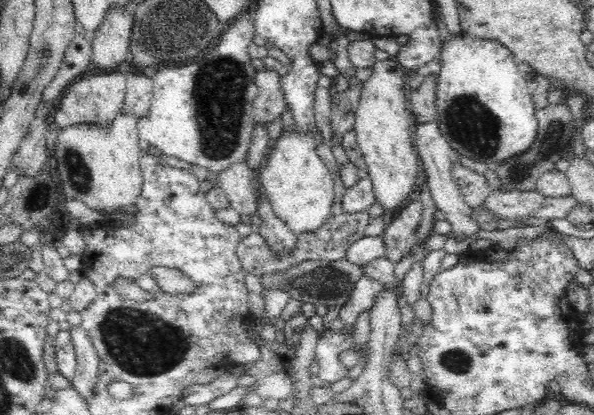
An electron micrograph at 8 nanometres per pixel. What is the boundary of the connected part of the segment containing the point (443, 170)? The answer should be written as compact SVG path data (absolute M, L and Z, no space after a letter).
M433 120L427 123L415 124L415 147L421 160L422 173L425 174L428 187L435 202L436 209L446 213L446 220L451 224L452 232L459 235L473 235L479 231L479 222L472 217L471 207L464 202L459 186L452 181L453 163L449 159L452 151L450 144L442 135L438 122Z

